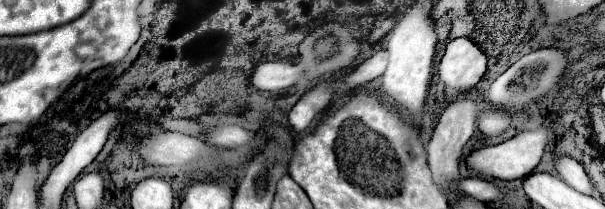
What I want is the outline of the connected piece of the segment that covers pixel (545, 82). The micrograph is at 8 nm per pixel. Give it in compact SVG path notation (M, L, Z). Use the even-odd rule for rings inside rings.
M538 49L534 53L528 53L524 57L520 57L514 65L510 65L492 85L488 91L488 99L490 105L494 107L502 107L506 111L514 111L514 109L522 109L526 103L532 103L536 99L540 99L544 93L548 93L558 77L562 75L562 69L566 65L566 57L562 51L558 49Z

